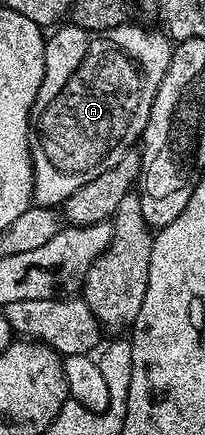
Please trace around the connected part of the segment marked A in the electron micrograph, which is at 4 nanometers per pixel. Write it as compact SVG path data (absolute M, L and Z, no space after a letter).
M63 24L54 31L56 34L52 38L50 35L46 39L45 72L41 80L41 88L35 97L35 106L31 109L30 139L32 168L34 170L34 205L62 207L67 198L73 196L73 192L77 192L77 188L81 188L81 184L89 184L89 180L97 180L97 176L101 176L101 172L106 172L107 169L113 168L113 164L117 164L117 160L121 160L121 156L128 154L136 143L142 139L143 129L149 120L149 112L153 108L153 100L157 96L157 88L161 88L161 80L165 80L165 72L171 63L173 43L166 33L160 32L158 29L156 29L157 31L146 30L143 26L135 25L128 24L118 26L112 30L93 32L74 24Z

